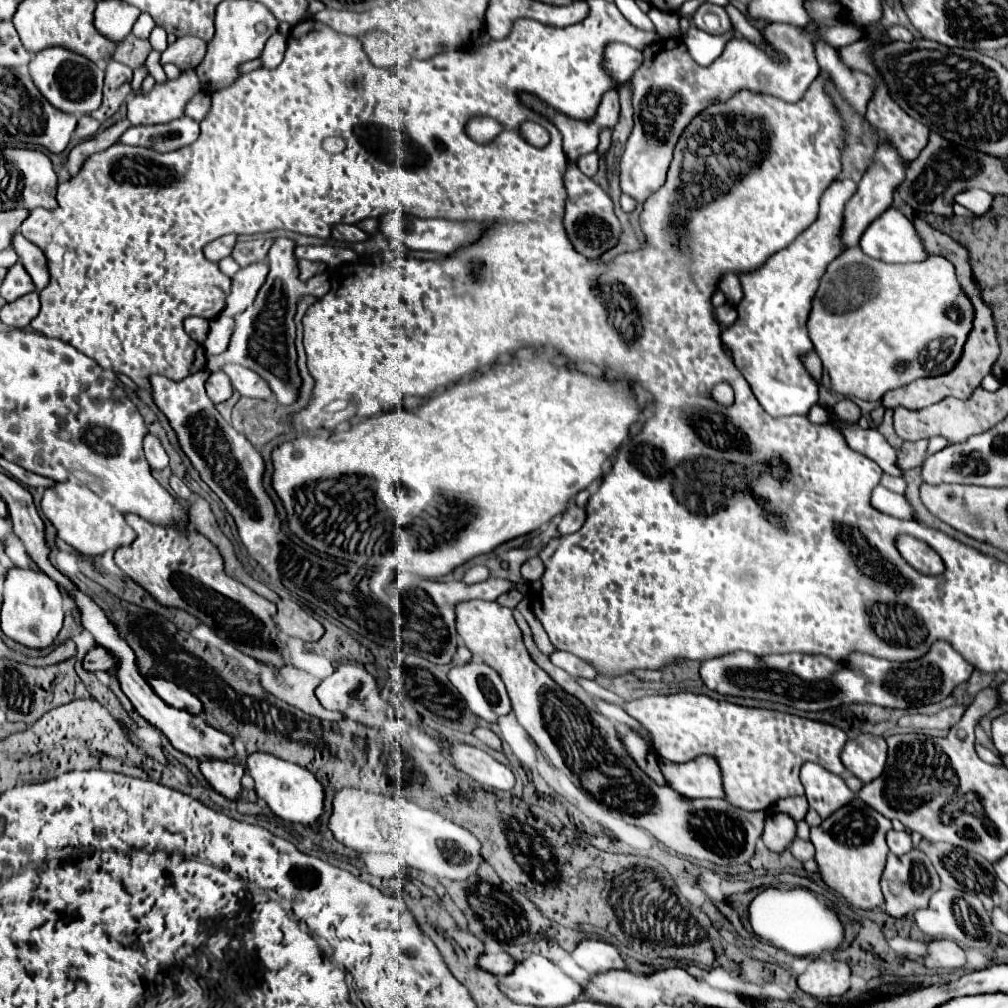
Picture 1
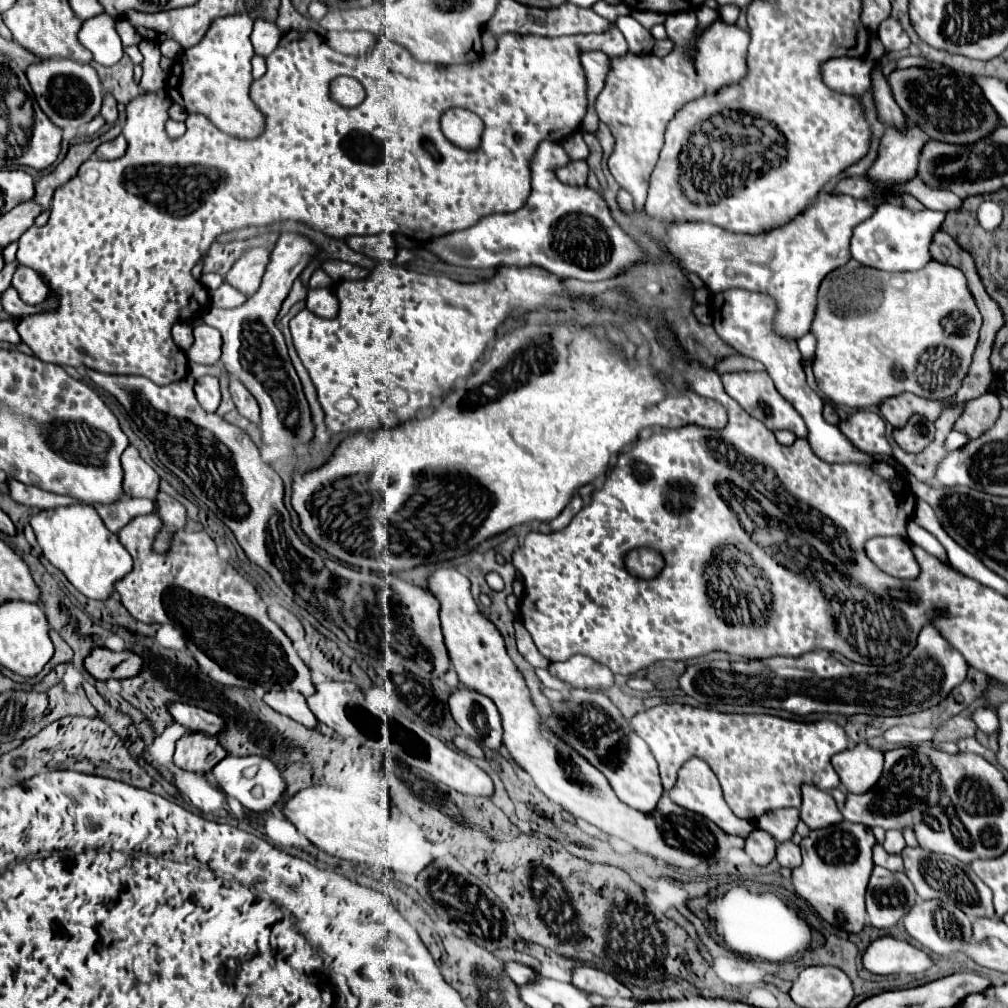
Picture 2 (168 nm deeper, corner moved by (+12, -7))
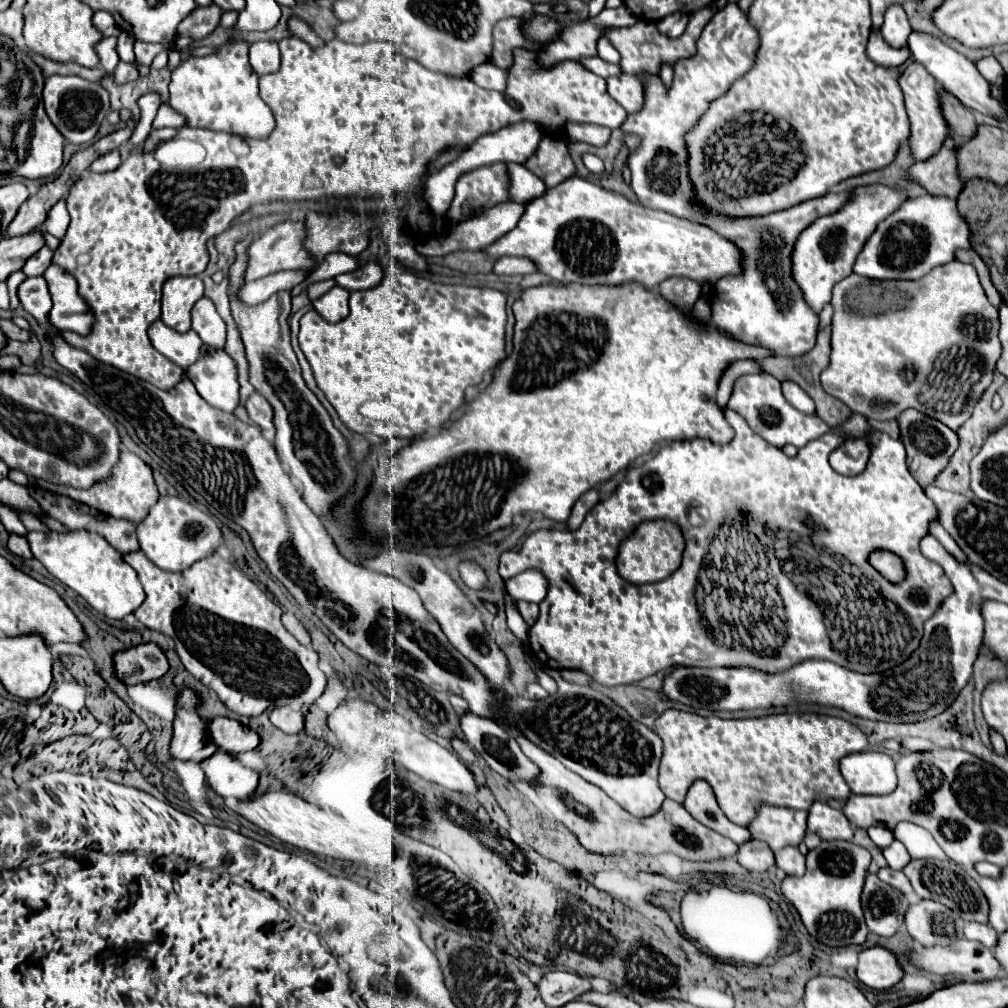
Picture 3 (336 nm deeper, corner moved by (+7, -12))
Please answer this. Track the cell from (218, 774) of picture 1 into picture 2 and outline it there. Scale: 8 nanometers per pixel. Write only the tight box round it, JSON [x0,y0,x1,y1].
[173,733,227,773]

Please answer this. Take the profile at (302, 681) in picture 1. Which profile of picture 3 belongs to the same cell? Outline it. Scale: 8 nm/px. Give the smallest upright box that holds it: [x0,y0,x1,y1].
[270,706,304,734]

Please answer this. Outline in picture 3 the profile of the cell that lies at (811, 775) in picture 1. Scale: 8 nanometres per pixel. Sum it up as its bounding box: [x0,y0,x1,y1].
[808,800,854,840]

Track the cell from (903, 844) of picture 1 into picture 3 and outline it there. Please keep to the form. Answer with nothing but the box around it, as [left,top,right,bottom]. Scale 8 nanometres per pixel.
[878,866,912,896]

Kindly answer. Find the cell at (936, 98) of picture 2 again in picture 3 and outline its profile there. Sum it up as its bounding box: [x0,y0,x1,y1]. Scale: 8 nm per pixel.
[942,90,978,136]

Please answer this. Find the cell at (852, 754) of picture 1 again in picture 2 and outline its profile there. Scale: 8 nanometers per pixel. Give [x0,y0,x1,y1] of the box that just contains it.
[833,743,883,793]

